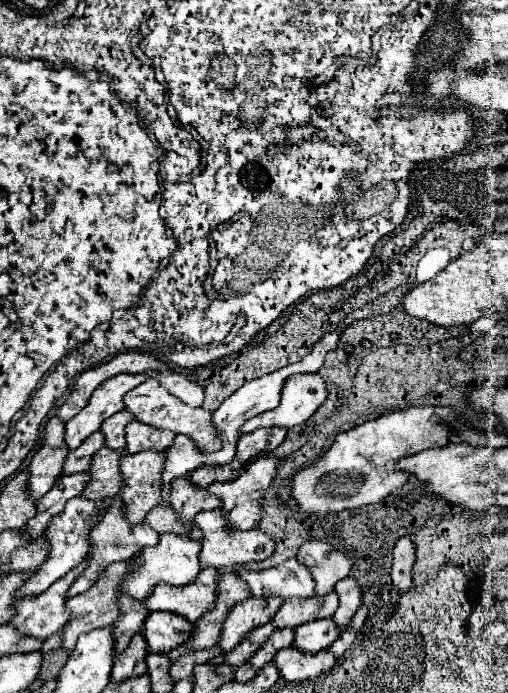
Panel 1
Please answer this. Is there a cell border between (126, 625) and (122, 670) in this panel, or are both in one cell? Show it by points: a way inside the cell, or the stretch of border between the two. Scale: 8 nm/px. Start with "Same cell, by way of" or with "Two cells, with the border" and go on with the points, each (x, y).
Two cells, with the border (116, 654), (121, 654), (123, 651), (125, 651), (125, 649), (129, 646), (131, 639), (138, 632), (141, 631)

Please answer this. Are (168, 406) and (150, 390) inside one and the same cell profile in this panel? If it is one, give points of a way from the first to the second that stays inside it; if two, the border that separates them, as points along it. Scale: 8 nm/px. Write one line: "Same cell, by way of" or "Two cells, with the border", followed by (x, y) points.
Same cell, by way of (169, 405)

